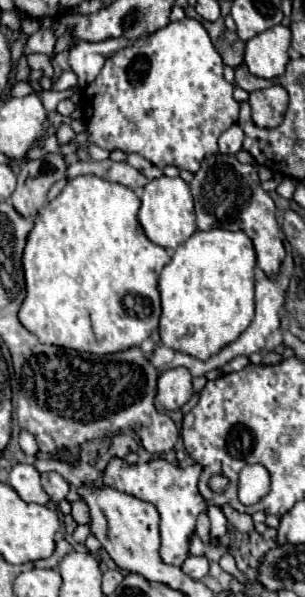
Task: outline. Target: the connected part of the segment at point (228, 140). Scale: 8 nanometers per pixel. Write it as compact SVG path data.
M233 124L219 136L219 152L221 154L235 154L241 150L243 144L243 130L239 124Z

